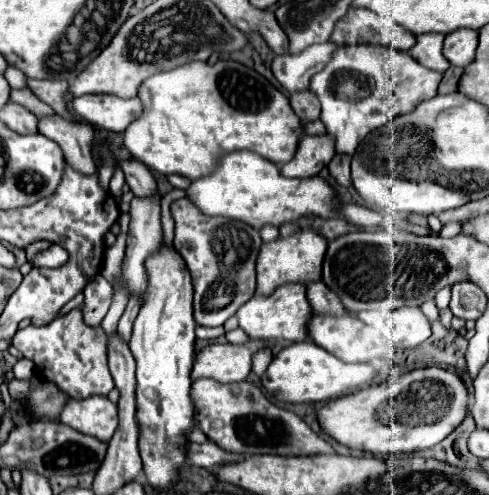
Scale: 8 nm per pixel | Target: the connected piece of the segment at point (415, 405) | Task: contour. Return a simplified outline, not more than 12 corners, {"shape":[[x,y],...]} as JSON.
{"shape":[[430,366],[330,400],[342,446],[412,454],[464,420],[458,374]]}

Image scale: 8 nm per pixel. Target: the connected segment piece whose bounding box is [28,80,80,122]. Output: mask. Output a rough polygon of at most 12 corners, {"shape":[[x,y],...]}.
{"shape":[[28,80],[28,88],[58,116],[80,122],[66,108],[68,82]]}

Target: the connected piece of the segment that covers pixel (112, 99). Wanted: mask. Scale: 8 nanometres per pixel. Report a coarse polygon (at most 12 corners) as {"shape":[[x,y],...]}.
{"shape":[[74,98],[90,124],[124,132],[142,112],[140,98]]}

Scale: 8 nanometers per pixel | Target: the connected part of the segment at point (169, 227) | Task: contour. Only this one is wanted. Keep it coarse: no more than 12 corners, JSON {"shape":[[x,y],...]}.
{"shape":[[173,189],[161,198],[161,224],[164,244],[173,247],[173,201],[186,196]]}

